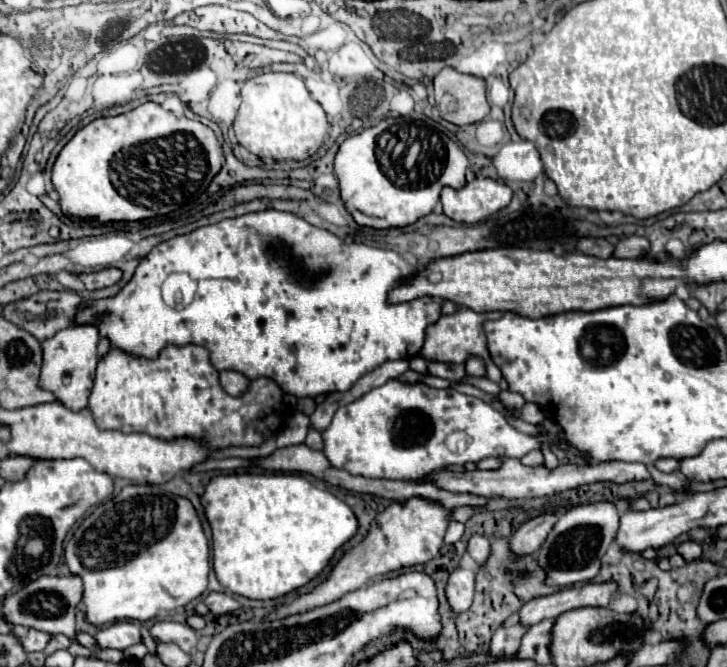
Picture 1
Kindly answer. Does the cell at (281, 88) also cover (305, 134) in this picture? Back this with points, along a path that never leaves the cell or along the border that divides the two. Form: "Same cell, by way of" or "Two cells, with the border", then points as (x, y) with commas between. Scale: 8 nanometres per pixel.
Same cell, by way of (303, 132)

